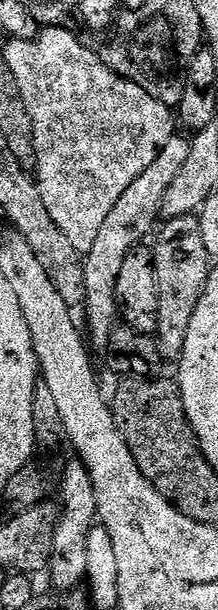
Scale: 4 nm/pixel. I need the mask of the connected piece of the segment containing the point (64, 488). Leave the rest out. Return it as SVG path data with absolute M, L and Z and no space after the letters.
M71 458L67 469L63 472L63 485L58 485L57 496L61 501L59 520L55 523L55 533L51 543L51 572L52 589L70 592L72 588L80 587L87 580L87 562L89 551L89 534L99 519L97 510L97 490L93 490L93 478L89 478L89 470L78 458Z

